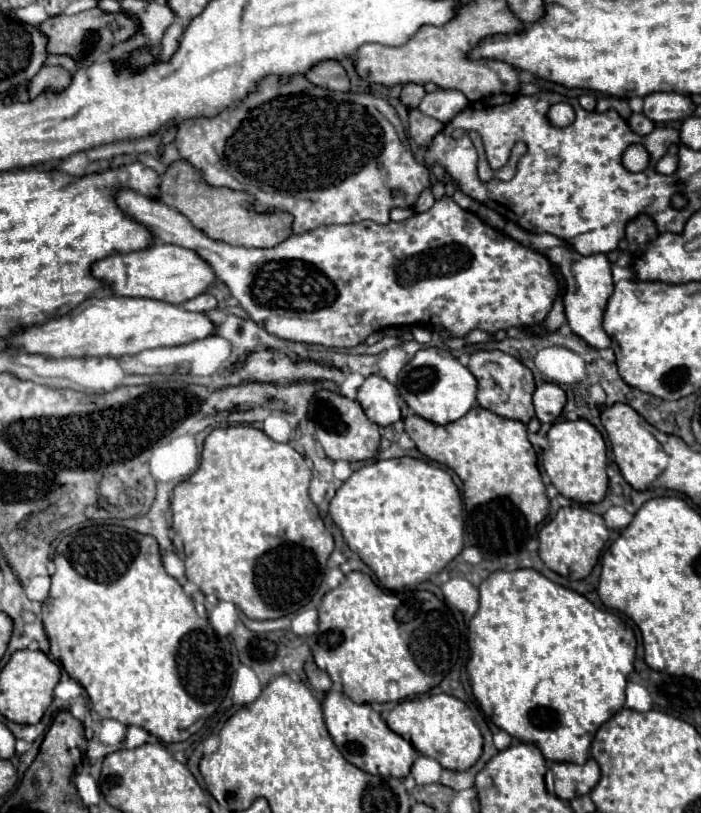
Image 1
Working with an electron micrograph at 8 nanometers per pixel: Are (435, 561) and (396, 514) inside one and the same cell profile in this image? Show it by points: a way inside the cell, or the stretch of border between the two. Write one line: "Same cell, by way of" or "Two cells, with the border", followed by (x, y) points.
Same cell, by way of (434, 563), (425, 563)

